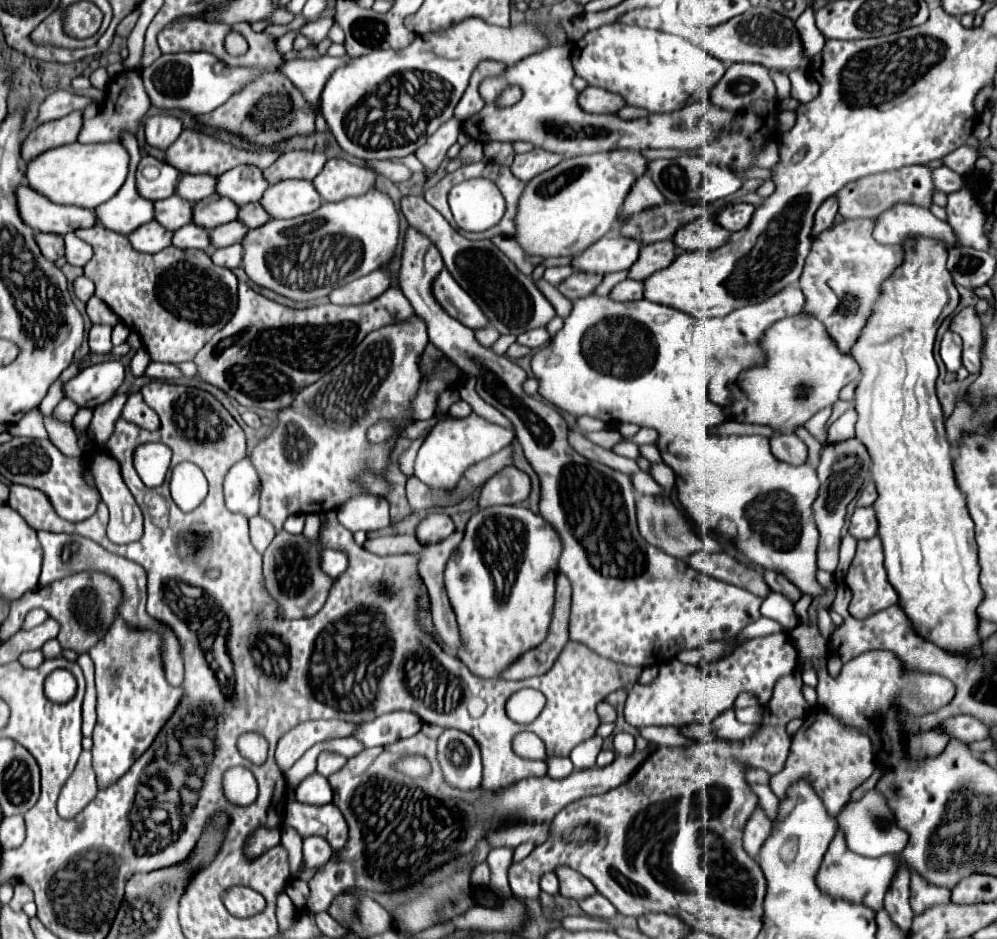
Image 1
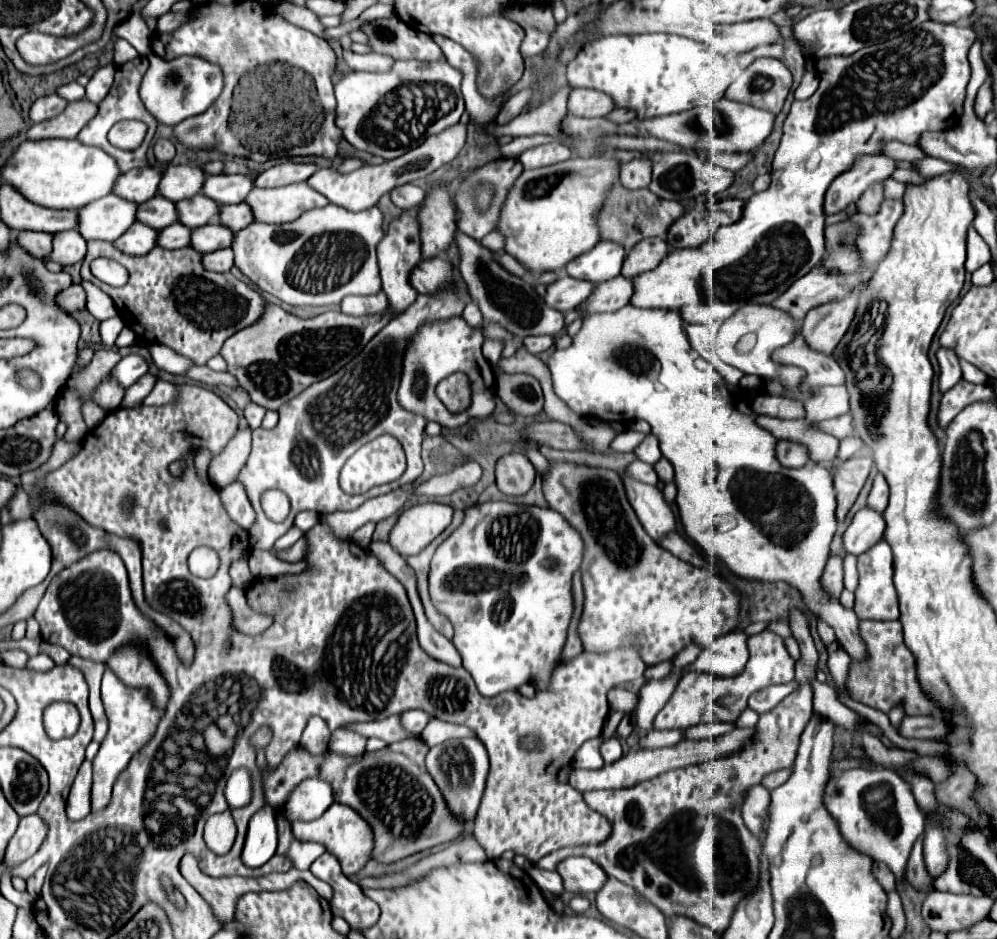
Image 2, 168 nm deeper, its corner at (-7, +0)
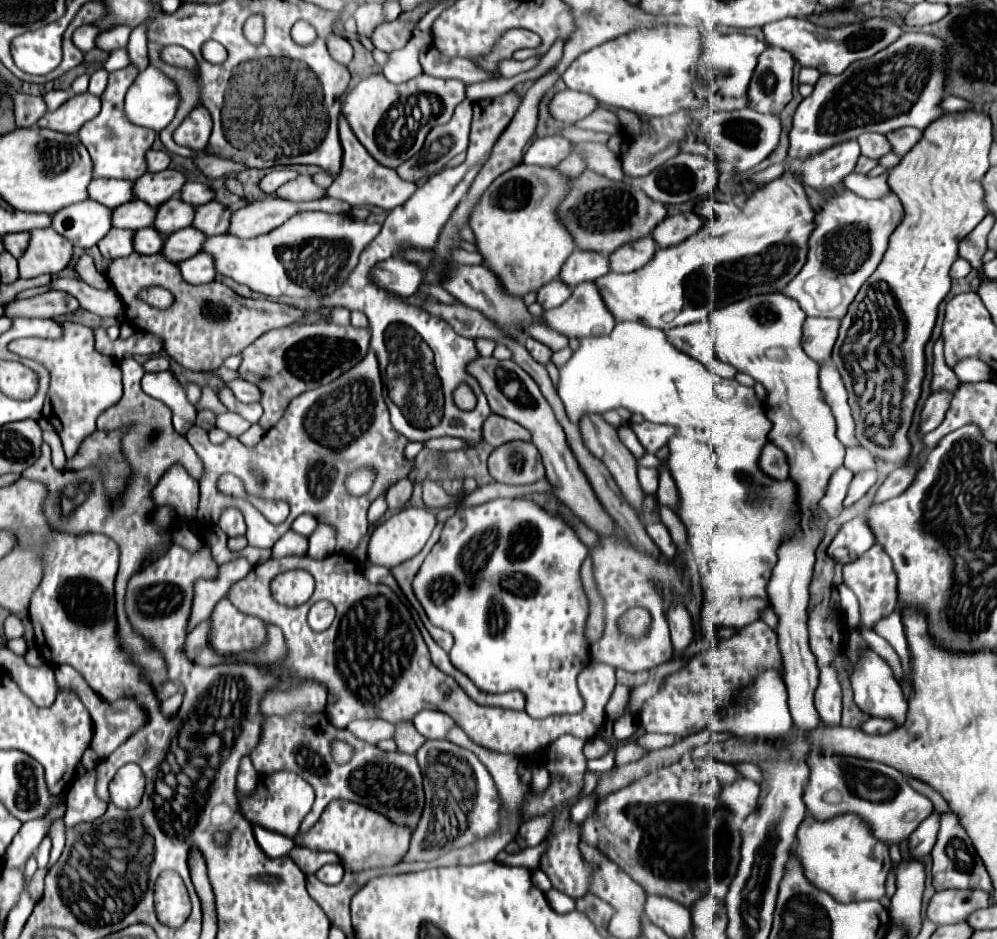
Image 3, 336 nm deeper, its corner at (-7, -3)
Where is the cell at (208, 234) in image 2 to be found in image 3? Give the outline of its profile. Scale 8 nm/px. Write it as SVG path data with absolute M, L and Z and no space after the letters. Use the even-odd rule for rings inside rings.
M184 228L184 232L174 232L172 236L168 236L168 244L164 248L164 256L172 262L180 262L180 260L188 260L188 256L196 256L198 252L202 252L206 242L206 234L192 228Z

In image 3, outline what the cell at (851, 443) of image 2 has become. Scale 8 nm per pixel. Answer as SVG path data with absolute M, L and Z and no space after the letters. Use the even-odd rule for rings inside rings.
M840 466L840 468L836 468L832 472L828 488L826 488L826 494L820 500L820 508L826 512L828 518L834 518L844 510L842 508L842 500L846 496L850 480L852 480L852 472L846 466Z

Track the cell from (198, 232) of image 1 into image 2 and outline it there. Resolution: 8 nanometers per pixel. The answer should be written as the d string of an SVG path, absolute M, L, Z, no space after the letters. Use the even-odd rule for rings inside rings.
M168 225L168 229L160 229L158 247L162 249L182 249L190 245L190 229L184 225Z

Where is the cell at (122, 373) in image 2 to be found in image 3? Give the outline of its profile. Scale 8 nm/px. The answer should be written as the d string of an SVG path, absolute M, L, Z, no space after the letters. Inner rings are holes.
M152 356L152 358L146 360L142 366L144 366L144 372L162 372L162 370L168 370L168 360L166 360L166 358L156 358L156 356Z

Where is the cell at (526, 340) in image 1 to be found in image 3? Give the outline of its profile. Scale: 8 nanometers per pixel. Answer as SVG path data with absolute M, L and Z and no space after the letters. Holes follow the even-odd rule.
M526 338L526 348L532 354L532 358L542 362L542 364L546 364L550 360L550 356L552 356L552 350L548 346L544 346L542 342L534 340L534 338Z

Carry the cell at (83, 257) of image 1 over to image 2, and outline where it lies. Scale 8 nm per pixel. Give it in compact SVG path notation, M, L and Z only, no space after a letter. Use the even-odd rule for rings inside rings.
M68 229L64 233L52 235L52 257L46 257L44 261L56 261L62 267L66 267L82 261L84 255L86 255L84 237L80 237L76 229Z

